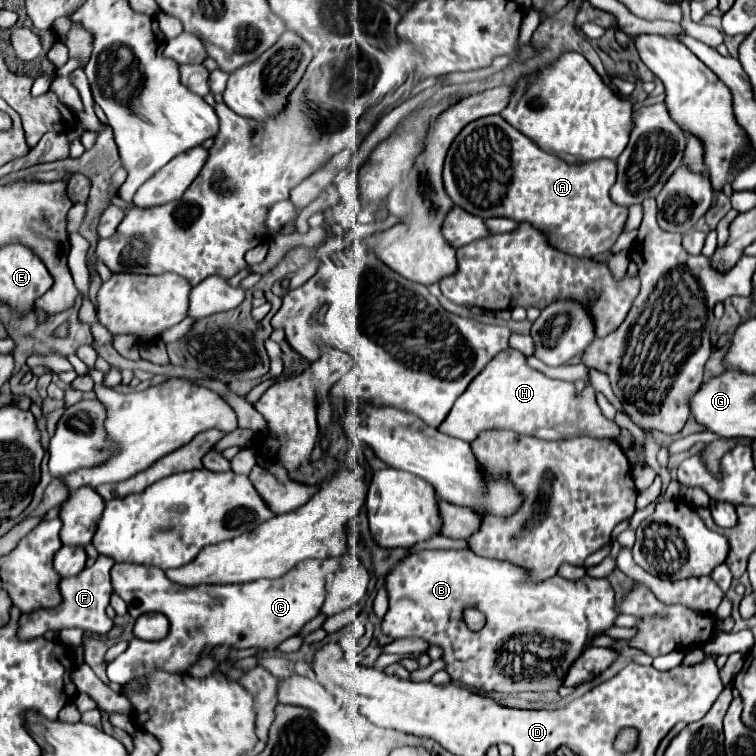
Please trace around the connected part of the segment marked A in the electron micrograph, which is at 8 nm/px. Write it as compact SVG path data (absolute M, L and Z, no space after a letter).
M499 114L485 116L467 124L453 140L443 170L445 190L455 202L455 206L481 218L501 216L515 222L529 222L533 228L545 234L547 242L555 250L577 258L597 258L599 254L607 252L623 230L623 224L627 220L627 208L617 208L617 204L609 200L609 188L613 186L615 176L617 166L613 160L567 164L555 154L541 150L525 134L517 132L517 128L507 124Z

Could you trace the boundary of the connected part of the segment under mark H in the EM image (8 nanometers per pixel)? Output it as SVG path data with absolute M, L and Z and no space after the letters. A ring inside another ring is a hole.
M515 348L501 350L483 368L483 372L455 400L439 430L471 442L485 428L513 428L515 432L527 432L545 440L563 440L573 436L619 438L619 426L601 414L593 386L585 386L577 392L573 382L555 380L531 368L525 354Z

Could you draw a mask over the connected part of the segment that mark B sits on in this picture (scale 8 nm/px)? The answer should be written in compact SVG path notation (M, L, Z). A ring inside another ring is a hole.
M421 550L399 564L393 566L387 580L389 590L389 610L381 622L381 628L387 636L393 638L409 638L419 636L425 638L429 644L437 644L443 648L443 660L447 662L447 672L451 680L479 688L485 692L519 692L519 690L557 690L561 686L561 680L565 678L565 672L569 664L581 654L581 650L589 648L589 642L599 636L603 630L611 628L615 622L615 594L607 578L589 578L583 576L577 582L565 580L561 576L553 576L541 584L533 584L529 580L529 574L523 568L517 568L509 562L493 560L493 558L481 558L469 550ZM473 606L481 610L487 616L487 624L479 632L469 632L465 628L465 622L461 620L461 612ZM541 634L547 640L559 640L565 648L561 650L559 658L555 658L555 666L551 672L535 674L531 680L515 680L509 676L503 666L499 664L501 654L505 652L505 642L515 636L537 636Z

